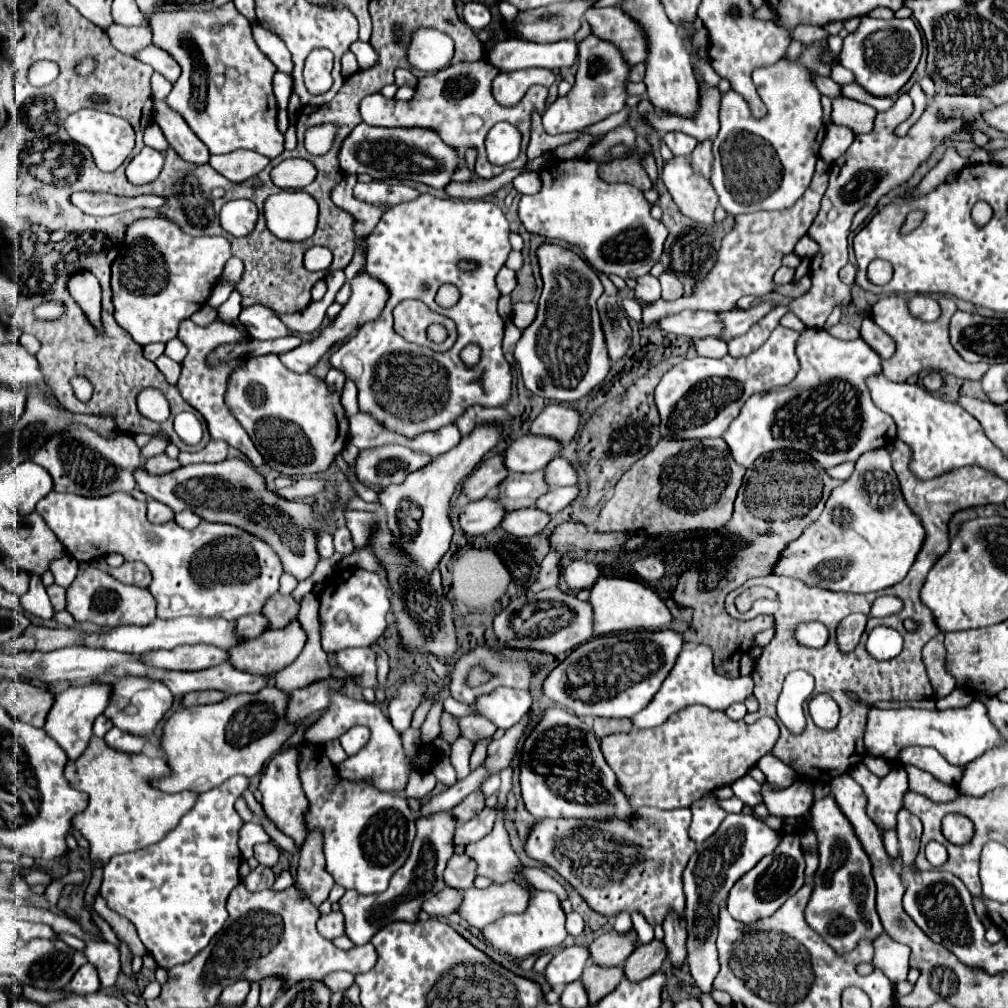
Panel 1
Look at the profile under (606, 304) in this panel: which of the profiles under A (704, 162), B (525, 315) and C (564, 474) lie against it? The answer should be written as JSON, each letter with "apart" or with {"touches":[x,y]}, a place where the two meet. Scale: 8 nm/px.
{"A":"apart","B":"apart","C":"apart"}

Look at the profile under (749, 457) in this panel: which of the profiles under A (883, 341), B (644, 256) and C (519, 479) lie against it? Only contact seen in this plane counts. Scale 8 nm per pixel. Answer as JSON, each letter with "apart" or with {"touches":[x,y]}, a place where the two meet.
{"A":{"touches":[871,347]},"B":"apart","C":"apart"}

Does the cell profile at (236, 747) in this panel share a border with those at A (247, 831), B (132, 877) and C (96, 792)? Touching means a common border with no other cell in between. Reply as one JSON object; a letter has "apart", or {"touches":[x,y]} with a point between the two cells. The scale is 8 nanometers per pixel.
{"A":"apart","B":{"touches":[223,782]},"C":{"touches":[168,776]}}

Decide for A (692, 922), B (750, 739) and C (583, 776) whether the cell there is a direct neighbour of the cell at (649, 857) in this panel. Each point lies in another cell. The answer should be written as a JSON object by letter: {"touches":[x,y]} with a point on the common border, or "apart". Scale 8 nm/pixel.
{"A":{"touches":[682,880]},"B":{"touches":[661,808]},"C":{"touches":[589,819]}}

